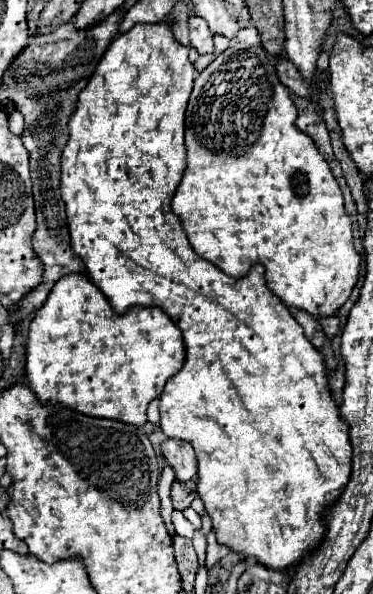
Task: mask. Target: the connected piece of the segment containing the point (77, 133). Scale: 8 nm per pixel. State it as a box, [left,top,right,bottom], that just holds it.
[61,21,351,569]

